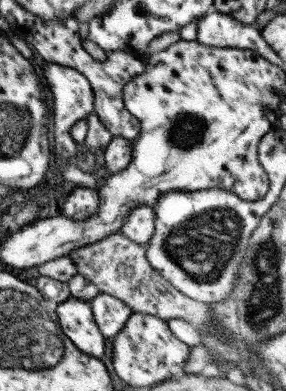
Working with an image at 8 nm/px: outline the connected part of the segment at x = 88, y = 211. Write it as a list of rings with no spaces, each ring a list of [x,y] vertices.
[[[80,185],[66,189],[67,196],[61,213],[74,222],[88,219],[96,211],[99,202],[97,191]]]

